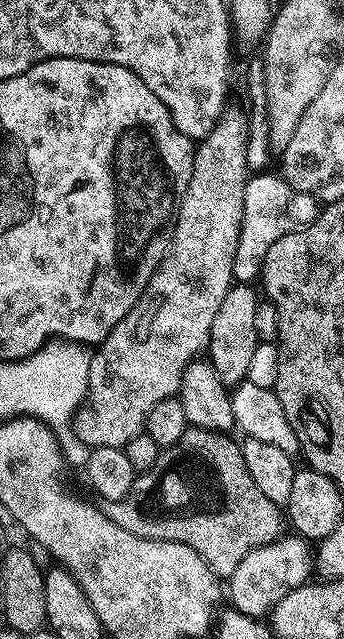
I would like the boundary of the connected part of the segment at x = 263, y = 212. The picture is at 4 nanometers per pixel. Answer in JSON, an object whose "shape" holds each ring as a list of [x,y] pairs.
{"shape":[[[254,173],[247,178],[246,188],[244,189],[244,213],[242,214],[242,224],[240,225],[240,241],[236,245],[236,261],[232,261],[232,273],[235,280],[242,285],[250,285],[255,282],[262,274],[262,262],[264,257],[268,253],[268,249],[272,249],[272,245],[276,245],[276,241],[280,241],[280,237],[284,237],[288,233],[298,231],[301,227],[306,227],[314,218],[317,217],[320,210],[319,204],[308,193],[303,191],[297,191],[291,183],[286,182],[285,178],[281,174],[275,173],[275,175],[262,175],[266,173]]]}

